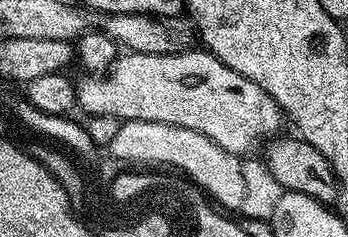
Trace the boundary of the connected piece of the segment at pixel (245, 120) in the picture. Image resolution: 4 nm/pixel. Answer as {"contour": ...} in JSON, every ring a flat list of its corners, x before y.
{"contour":[[208,50,201,52,164,52,163,54,143,54,142,52,126,51,100,74,85,74,85,77,75,84,75,104,89,116,109,115,120,122,142,119,143,122,170,123,171,126,187,127,206,135,223,150,233,156,244,157,253,154,266,142,274,139,283,124,281,107,251,78,243,78,233,68,228,68,219,57]]}

